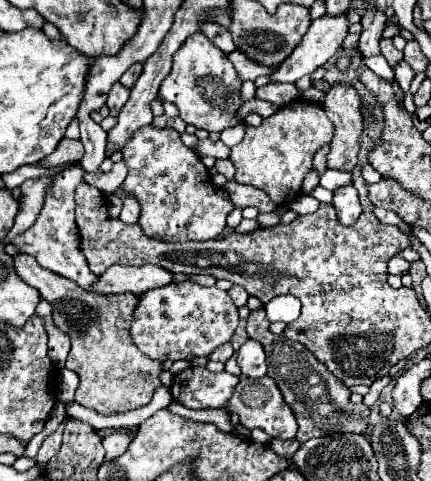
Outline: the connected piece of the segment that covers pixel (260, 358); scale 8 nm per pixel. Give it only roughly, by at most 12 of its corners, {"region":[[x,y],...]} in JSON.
{"region":[[247,340],[237,350],[237,364],[247,378],[263,378],[267,360],[263,346]]}

